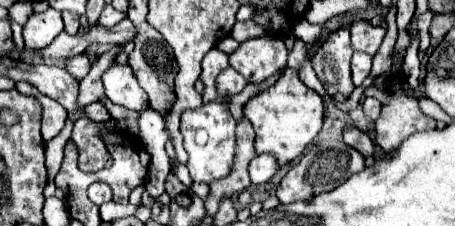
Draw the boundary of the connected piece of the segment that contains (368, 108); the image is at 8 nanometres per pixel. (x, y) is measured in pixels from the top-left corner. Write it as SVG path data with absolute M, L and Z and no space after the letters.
M372 97L365 98L364 103L362 104L363 112L366 116L371 118L372 120L376 120L379 113L379 101Z

